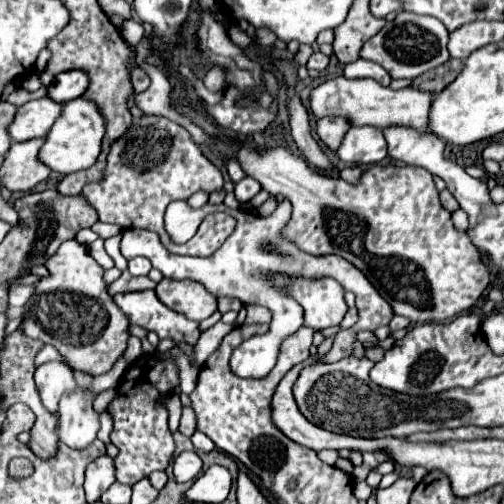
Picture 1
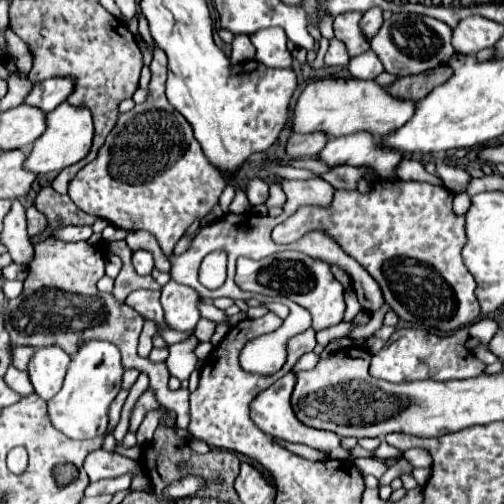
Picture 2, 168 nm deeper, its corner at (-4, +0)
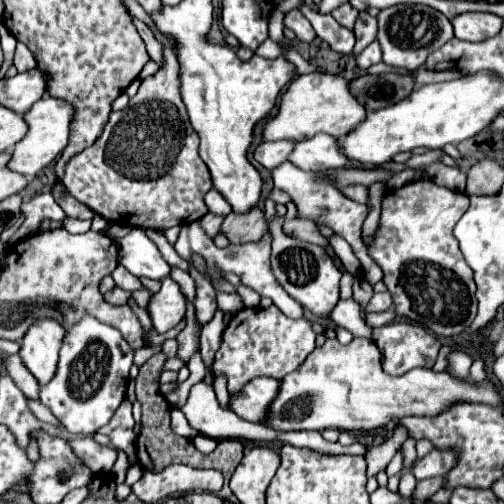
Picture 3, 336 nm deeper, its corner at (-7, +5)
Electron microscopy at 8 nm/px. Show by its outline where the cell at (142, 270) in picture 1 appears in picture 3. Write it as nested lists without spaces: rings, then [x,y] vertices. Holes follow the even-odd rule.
[[[132,229],[124,241],[118,243],[118,261],[136,277],[162,281],[170,277],[170,265],[164,261],[156,245],[148,239],[144,229]]]

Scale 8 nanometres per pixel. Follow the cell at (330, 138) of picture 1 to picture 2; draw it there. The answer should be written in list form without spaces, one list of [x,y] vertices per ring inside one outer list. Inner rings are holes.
[[[321,132],[313,134],[293,134],[287,142],[287,152],[291,158],[303,158],[303,156],[315,156],[321,152],[321,146],[329,142],[329,136],[323,136]]]

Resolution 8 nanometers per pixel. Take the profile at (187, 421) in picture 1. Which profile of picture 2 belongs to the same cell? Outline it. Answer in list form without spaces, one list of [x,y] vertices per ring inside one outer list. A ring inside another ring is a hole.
[[[47,238],[35,246],[35,260],[29,266],[29,276],[19,298],[9,300],[5,310],[5,330],[13,346],[61,346],[69,356],[77,352],[81,342],[101,338],[113,342],[121,350],[121,364],[125,370],[135,368],[147,372],[149,386],[155,390],[157,400],[169,412],[177,414],[177,428],[189,428],[189,390],[171,392],[167,388],[167,364],[155,364],[137,354],[137,336],[143,328],[143,318],[125,302],[117,302],[113,294],[99,294],[97,280],[105,274],[103,250],[77,242],[67,244],[59,238]]]

